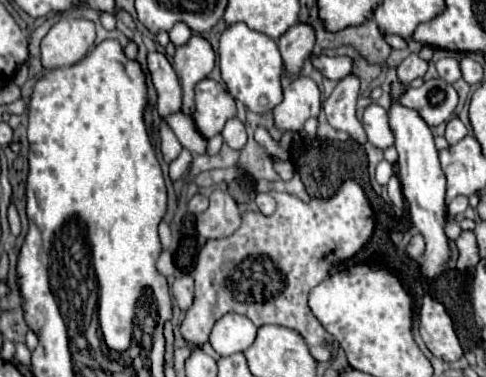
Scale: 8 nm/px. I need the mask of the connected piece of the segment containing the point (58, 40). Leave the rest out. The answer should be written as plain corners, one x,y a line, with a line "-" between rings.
62,18
40,44
42,66
62,68
80,62
96,40
96,28
86,18

